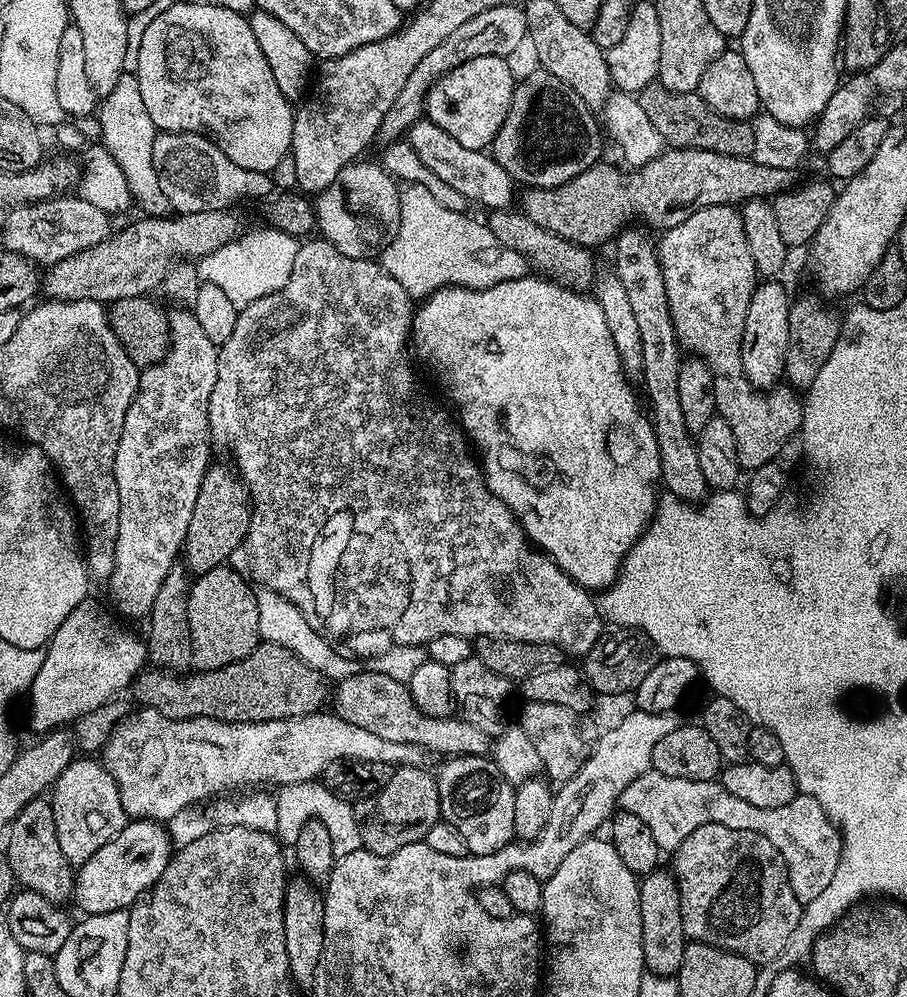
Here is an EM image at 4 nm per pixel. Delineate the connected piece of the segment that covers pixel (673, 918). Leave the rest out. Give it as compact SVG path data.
M668 870L649 872L639 881L642 914L642 954L645 969L653 976L675 977L682 966L686 937L682 930L680 888Z

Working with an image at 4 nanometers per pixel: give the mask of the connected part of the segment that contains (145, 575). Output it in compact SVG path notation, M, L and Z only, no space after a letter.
M173 311L168 318L172 331L168 353L154 366L143 369L140 373L140 385L126 414L126 422L122 424L118 454L114 458L114 478L118 482L120 513L116 565L107 578L106 587L112 591L112 600L117 608L115 611L121 617L144 618L152 611L154 598L158 595L166 574L170 574L181 555L186 530L190 526L190 514L194 514L194 501L198 499L198 486L202 486L204 472L210 463L208 407L210 394L214 394L214 381L218 378L218 346L213 340L206 338L206 330L198 326L195 311L180 311L184 312Z

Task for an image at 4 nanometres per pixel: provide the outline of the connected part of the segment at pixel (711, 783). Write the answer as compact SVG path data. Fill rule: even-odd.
M649 770L643 772L638 778L634 778L634 782L630 782L622 790L619 807L630 814L638 814L638 818L642 818L642 822L646 822L646 826L650 826L650 834L654 834L654 842L658 842L660 851L664 854L675 852L676 847L682 841L690 838L690 834L694 834L694 830L698 830L698 826L707 824L730 826L730 830L750 830L754 834L762 834L762 838L770 838L770 842L774 842L778 854L782 854L790 878L790 886L801 905L806 905L814 898L818 898L818 894L822 894L822 890L826 890L826 886L830 886L830 878L834 878L834 870L838 870L838 862L844 845L840 829L826 814L826 810L822 810L822 806L818 806L818 802L813 796L803 794L798 794L790 802L786 802L786 806L763 808L730 794L730 790L723 788L716 780L670 778L661 772Z

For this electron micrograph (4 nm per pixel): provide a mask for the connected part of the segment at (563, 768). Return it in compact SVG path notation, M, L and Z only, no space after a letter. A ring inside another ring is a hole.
M554 702L525 703L523 707L524 713L518 717L518 723L526 730L526 734L530 734L530 742L534 742L534 750L538 750L538 758L547 779L563 782L574 778L598 739L598 727L596 728L595 722L591 720L593 717L566 710L566 706L554 706Z

